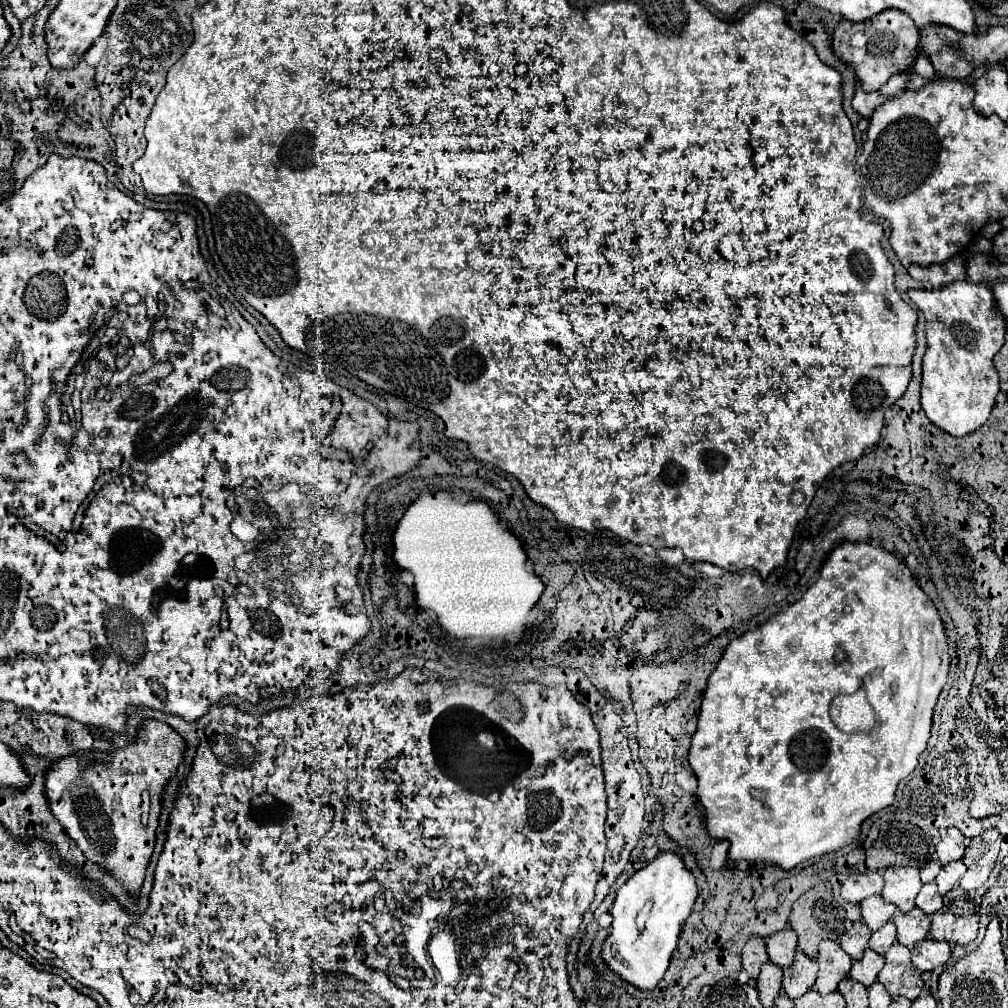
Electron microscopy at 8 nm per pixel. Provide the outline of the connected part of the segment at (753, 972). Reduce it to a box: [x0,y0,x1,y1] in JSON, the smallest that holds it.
[742,937,768,979]

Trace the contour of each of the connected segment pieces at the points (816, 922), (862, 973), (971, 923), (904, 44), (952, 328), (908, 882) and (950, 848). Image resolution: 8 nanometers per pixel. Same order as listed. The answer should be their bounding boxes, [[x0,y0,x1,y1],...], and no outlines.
[[790,881,846,959],[850,949,886,987],[930,887,978,947],[832,11,920,93],[908,281,1006,437],[882,867,922,913],[936,829,964,865]]

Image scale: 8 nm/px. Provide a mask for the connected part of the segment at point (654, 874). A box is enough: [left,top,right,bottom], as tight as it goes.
[600,851,696,991]

